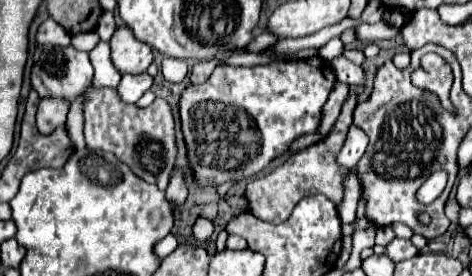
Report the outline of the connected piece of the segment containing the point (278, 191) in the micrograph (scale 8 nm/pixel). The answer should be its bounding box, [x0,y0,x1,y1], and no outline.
[246,92,358,224]

